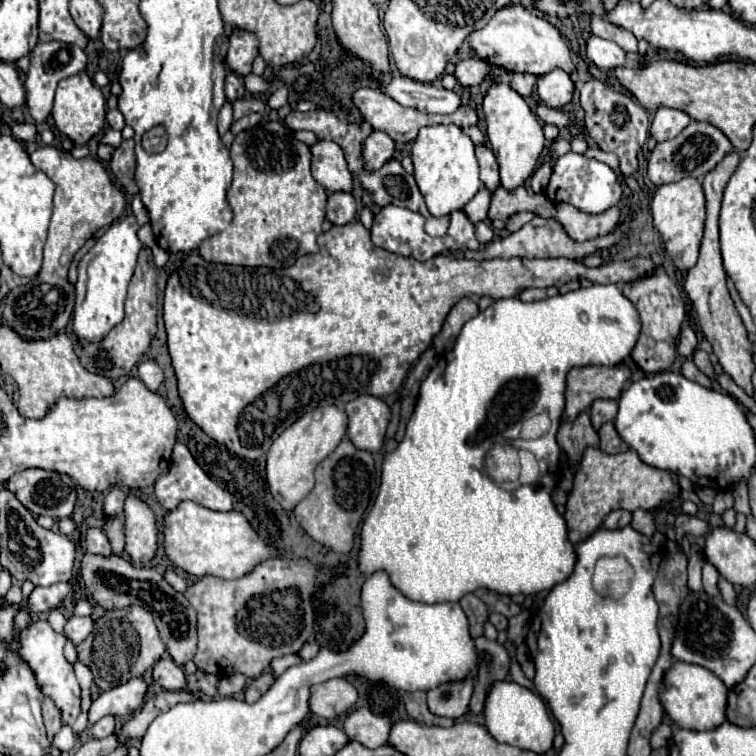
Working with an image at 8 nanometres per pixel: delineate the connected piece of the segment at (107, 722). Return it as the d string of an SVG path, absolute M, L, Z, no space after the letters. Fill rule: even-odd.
M111 715L99 719L99 721L91 727L91 735L93 735L95 739L105 739L105 737L109 737L109 735L113 735L113 733L115 733L115 719L113 719Z

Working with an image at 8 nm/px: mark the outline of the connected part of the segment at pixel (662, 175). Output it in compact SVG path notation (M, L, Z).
M691 121L675 139L657 143L653 153L649 155L649 179L655 185L673 183L683 177L701 179L705 171L711 171L713 167L717 167L717 163L721 163L721 159L725 159L729 151L733 151L733 145L717 127L713 127L711 123Z

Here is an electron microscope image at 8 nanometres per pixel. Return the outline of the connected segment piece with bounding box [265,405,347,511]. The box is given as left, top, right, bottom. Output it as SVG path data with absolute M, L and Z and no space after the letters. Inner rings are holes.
M317 407L311 413L305 413L299 421L295 421L291 427L287 427L271 445L267 453L267 485L275 501L281 505L285 511L293 511L295 505L309 495L309 491L315 485L313 471L315 467L335 451L339 441L343 439L347 431L347 415L333 407Z

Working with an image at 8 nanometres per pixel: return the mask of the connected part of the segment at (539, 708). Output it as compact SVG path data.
M499 681L489 691L485 701L485 725L499 743L509 743L537 755L545 755L555 737L555 725L549 719L545 703L535 693L513 681Z

